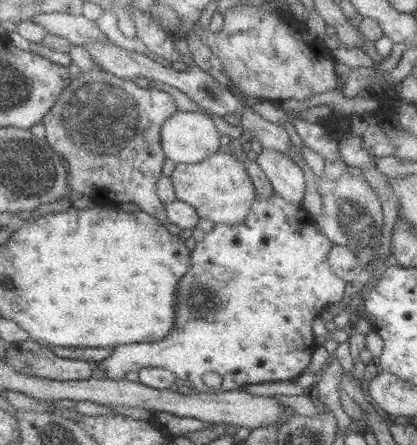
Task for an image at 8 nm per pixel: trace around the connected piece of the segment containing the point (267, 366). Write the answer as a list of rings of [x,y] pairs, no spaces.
[[[276,194],[269,199],[256,198],[249,208],[249,213],[244,220],[237,225],[216,224],[212,230],[208,231],[201,241],[196,242],[189,252],[189,269],[179,279],[177,289],[177,313],[175,313],[175,325],[168,336],[154,342],[141,342],[136,344],[125,344],[117,346],[113,355],[98,363],[98,373],[106,375],[107,378],[122,380],[127,377],[129,371],[138,371],[142,367],[160,367],[168,369],[179,379],[183,379],[193,390],[203,392],[210,390],[201,381],[201,376],[205,373],[217,373],[221,377],[221,384],[216,391],[240,389],[241,385],[252,383],[263,383],[263,381],[285,381],[295,379],[309,365],[309,359],[314,351],[315,343],[312,333],[313,320],[324,315],[324,309],[328,303],[337,304],[342,299],[346,281],[337,277],[330,268],[328,253],[330,241],[313,225],[313,218],[302,206],[296,203],[289,203],[281,199]]]

